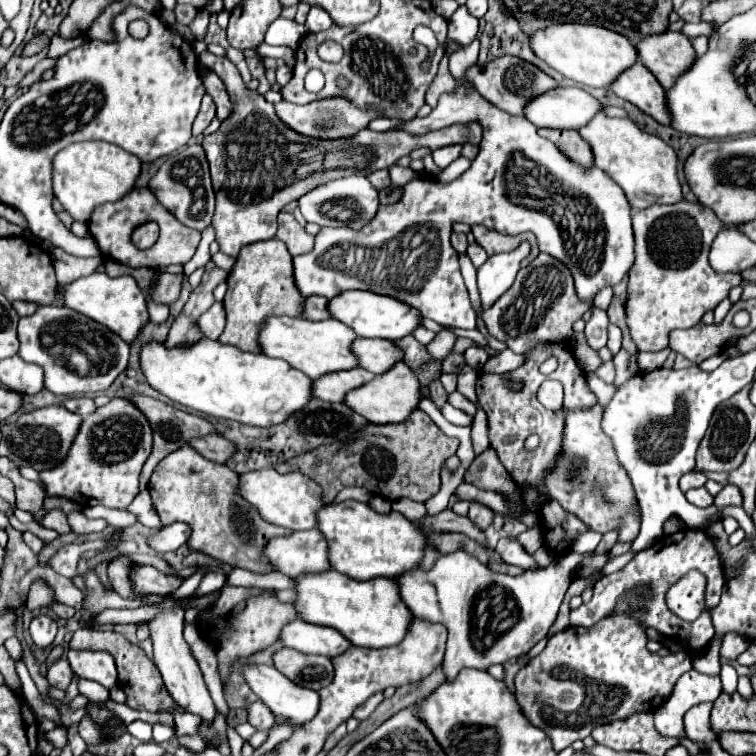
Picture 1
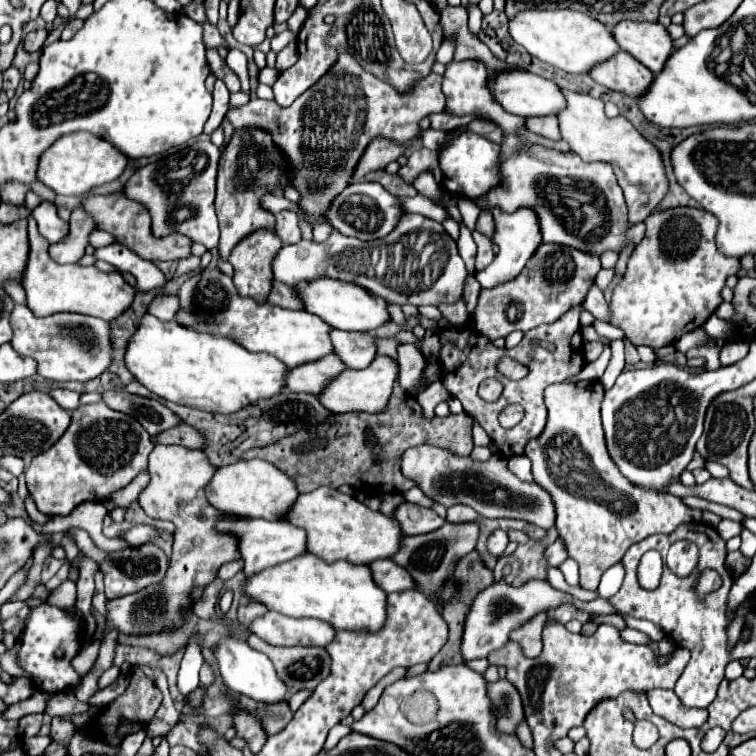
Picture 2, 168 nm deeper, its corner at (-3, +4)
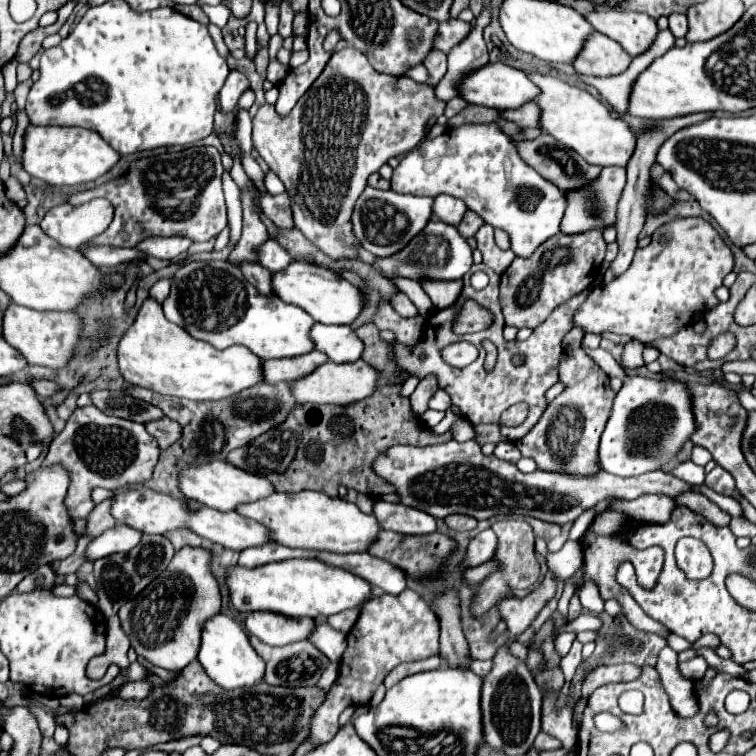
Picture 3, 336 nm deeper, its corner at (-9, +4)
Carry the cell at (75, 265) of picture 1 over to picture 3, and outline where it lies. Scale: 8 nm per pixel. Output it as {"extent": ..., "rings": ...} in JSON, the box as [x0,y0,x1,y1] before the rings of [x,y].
{"extent":[84,246,146,268],"rings":[[[92,246],[84,256],[94,266],[104,266],[104,268],[114,268],[132,258],[146,258],[142,252],[134,248],[110,248],[110,246]]]}

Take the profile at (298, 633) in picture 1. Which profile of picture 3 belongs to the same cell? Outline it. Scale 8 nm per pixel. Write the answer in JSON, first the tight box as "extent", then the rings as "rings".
{"extent":[246,612,314,646],"rings":[[[252,612],[246,618],[248,632],[268,646],[286,646],[292,642],[308,640],[314,626],[314,620],[280,616],[274,612]]]}

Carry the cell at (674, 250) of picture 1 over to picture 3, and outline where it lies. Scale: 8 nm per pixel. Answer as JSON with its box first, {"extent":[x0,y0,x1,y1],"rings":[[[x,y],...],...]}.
{"extent":[574,218,734,344],"rings":[[[676,218],[660,226],[646,248],[636,250],[624,274],[590,292],[574,316],[574,326],[582,326],[594,334],[606,330],[626,334],[642,344],[672,336],[720,304],[714,292],[732,268],[734,254],[710,222],[704,218]]]}

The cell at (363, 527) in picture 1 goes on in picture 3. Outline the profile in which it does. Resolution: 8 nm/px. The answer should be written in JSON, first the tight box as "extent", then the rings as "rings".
{"extent":[236,490,380,554],"rings":[[[304,490],[298,494],[282,494],[276,492],[264,500],[252,502],[252,504],[244,504],[240,508],[236,508],[238,514],[252,518],[256,522],[262,522],[270,532],[272,538],[282,544],[282,546],[290,546],[290,548],[302,548],[302,550],[316,550],[316,552],[334,552],[334,554],[350,554],[350,552],[366,552],[374,542],[376,536],[380,532],[380,524],[372,514],[364,514],[360,508],[356,508],[356,504],[336,496],[330,498],[324,492],[314,492],[314,490]]]}

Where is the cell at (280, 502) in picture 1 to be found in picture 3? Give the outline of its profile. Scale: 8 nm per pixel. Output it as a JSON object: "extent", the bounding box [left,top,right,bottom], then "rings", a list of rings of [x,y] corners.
{"extent":[180,462,276,512],"rings":[[[212,462],[212,464],[200,464],[196,468],[186,468],[180,474],[180,488],[186,498],[198,500],[210,508],[216,508],[220,512],[230,512],[238,508],[240,504],[250,504],[262,498],[268,498],[268,494],[276,492],[272,488],[270,480],[264,480],[264,476],[256,476],[252,472],[244,472],[242,468],[236,468],[234,464],[224,462]]]}

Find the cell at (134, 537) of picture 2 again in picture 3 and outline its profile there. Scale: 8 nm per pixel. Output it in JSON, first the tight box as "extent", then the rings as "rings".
{"extent":[88,524,142,560],"rings":[[[116,524],[114,528],[106,530],[104,534],[96,536],[88,546],[88,560],[98,560],[114,552],[128,552],[136,548],[136,544],[142,540],[142,534],[136,532],[136,528],[128,528],[124,524]]]}

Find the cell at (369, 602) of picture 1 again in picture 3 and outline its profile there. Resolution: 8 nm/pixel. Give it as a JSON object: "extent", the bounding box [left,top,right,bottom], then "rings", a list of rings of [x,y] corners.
{"extent":[226,558,372,620],"rings":[[[290,558],[258,568],[236,566],[228,572],[226,586],[232,606],[240,612],[266,610],[284,616],[308,616],[314,620],[326,620],[332,614],[360,608],[372,594],[372,588],[364,578],[316,558]]]}

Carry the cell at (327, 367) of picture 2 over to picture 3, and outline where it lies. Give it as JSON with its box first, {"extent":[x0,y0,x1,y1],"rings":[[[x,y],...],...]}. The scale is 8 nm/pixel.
{"extent":[264,350,328,384],"rings":[[[316,350],[304,356],[294,356],[294,358],[284,358],[284,360],[264,360],[264,380],[268,384],[292,382],[292,380],[308,376],[324,362],[328,362],[328,356]]]}

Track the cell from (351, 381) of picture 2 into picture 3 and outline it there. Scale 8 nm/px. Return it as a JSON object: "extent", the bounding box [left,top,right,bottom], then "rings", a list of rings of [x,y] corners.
{"extent":[290,360,380,406],"rings":[[[356,360],[350,364],[336,364],[336,362],[326,362],[320,368],[316,368],[310,376],[290,382],[292,386],[292,394],[300,404],[336,404],[336,406],[344,406],[344,404],[356,404],[360,400],[366,400],[368,396],[372,396],[372,392],[376,392],[380,380],[380,370],[376,370],[374,366],[370,366],[364,360]]]}

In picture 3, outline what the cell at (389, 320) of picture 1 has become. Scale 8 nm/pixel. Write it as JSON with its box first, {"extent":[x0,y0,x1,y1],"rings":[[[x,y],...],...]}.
{"extent":[272,260,366,324],"rings":[[[296,260],[286,270],[272,274],[272,286],[278,298],[300,306],[320,324],[352,324],[366,308],[366,298],[358,286],[346,282],[328,268],[310,266]]]}

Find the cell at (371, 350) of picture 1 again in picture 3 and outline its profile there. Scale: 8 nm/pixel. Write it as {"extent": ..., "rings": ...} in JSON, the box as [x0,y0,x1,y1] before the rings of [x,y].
{"extent":[310,324,364,362],"rings":[[[316,324],[310,336],[316,350],[324,352],[332,362],[356,362],[364,352],[364,342],[350,326]]]}

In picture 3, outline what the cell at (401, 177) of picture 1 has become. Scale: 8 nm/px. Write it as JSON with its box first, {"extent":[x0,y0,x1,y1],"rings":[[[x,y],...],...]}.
{"extent":[432,194,468,226],"rings":[[[448,194],[434,196],[434,206],[432,206],[434,218],[438,218],[438,220],[442,220],[446,224],[458,226],[460,220],[464,218],[466,210],[468,210],[466,204],[462,200],[456,200],[454,196],[448,196]]]}

